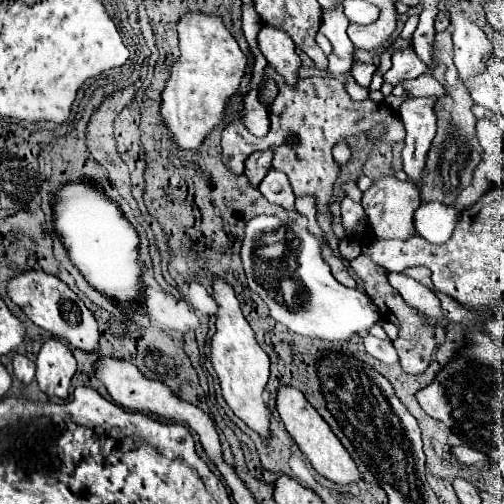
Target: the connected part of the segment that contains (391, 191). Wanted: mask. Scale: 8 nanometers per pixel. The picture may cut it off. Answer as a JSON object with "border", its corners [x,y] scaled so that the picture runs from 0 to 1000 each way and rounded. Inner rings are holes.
{"border":[[[776,347],[752,351],[740,367],[720,383],[716,407],[724,411],[736,462],[752,474],[808,474],[823,462],[819,454],[819,423],[835,407],[835,391],[827,387],[827,371],[812,359],[792,359]]]}

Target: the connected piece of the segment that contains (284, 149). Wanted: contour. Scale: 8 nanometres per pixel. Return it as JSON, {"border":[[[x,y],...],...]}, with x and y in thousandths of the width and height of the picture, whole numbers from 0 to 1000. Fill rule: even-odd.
{"border":[[[530,133],[522,145],[522,161],[546,157],[554,169],[554,188],[546,192],[542,208],[534,208],[534,236],[538,236],[538,256],[530,272],[514,276],[482,252],[478,240],[458,244],[442,260],[438,292],[442,292],[442,319],[462,343],[482,343],[486,315],[502,300],[522,300],[530,292],[542,292],[542,335],[562,339],[581,371],[585,391],[597,387],[625,387],[629,391],[629,419],[653,423],[653,391],[661,379],[665,351],[673,343],[673,327],[661,319],[657,296],[669,280],[688,276],[696,268],[716,268],[728,264],[744,244],[760,244],[768,252],[768,264],[756,272],[756,280],[780,288],[788,280],[804,276],[804,256],[796,244],[796,232],[788,220],[780,220],[764,204],[740,204],[736,196],[708,204],[692,192],[685,181],[681,165],[657,153],[613,153],[613,157],[593,157],[585,173],[565,169],[565,161],[538,137]],[[573,268],[585,268],[593,276],[589,284],[573,284]]]}

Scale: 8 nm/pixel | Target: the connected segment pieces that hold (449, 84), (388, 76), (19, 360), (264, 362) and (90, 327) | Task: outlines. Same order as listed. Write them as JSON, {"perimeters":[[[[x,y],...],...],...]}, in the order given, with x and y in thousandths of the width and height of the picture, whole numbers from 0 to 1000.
{"perimeters":[[[[895,62],[867,65],[859,81],[859,117],[867,117],[859,133],[859,153],[883,173],[883,188],[867,192],[867,268],[855,284],[855,300],[847,308],[843,327],[843,355],[835,371],[835,391],[843,403],[875,399],[879,407],[899,407],[907,387],[938,359],[938,339],[954,323],[958,296],[946,276],[946,232],[938,228],[935,212],[942,208],[927,173],[911,161],[907,133],[899,125],[899,77]]],[[[815,93],[788,97],[776,113],[776,125],[780,129],[764,145],[764,161],[780,165],[780,169],[792,169],[804,157],[823,157],[847,141],[843,125],[835,125],[835,117],[827,117],[827,105]]],[[[30,700],[26,704],[26,740],[42,760],[62,760],[62,752],[69,748],[69,720],[62,712],[54,712],[50,704]]],[[[438,550],[423,554],[423,593],[427,593],[435,617],[427,625],[431,629],[427,633],[427,665],[419,669],[415,716],[435,748],[442,788],[478,835],[486,835],[518,867],[530,867],[534,863],[534,831],[530,831],[534,815],[530,815],[530,804],[522,792],[522,772],[534,752],[534,708],[510,685],[506,661],[478,621],[478,609],[474,609],[462,569],[450,558],[442,558]]],[[[50,538],[18,554],[10,565],[14,585],[30,605],[46,613],[46,621],[81,653],[101,657],[105,669],[133,673],[141,685],[165,696],[188,696],[196,681],[196,653],[185,621],[169,609],[149,577],[141,577],[117,550],[97,546],[89,538]]]]}

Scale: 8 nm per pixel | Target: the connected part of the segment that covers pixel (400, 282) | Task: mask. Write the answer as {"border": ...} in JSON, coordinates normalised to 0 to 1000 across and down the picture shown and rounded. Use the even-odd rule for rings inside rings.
{"border":[[[764,538],[772,562],[796,581],[796,589],[808,597],[808,605],[831,613],[831,621],[839,621],[851,637],[863,641],[863,649],[871,649],[871,641],[879,637],[875,613],[871,613],[871,593],[863,589],[859,577],[851,577],[847,569],[839,569],[835,562],[827,562],[823,554],[812,554],[796,542],[780,542],[780,538]]]}

